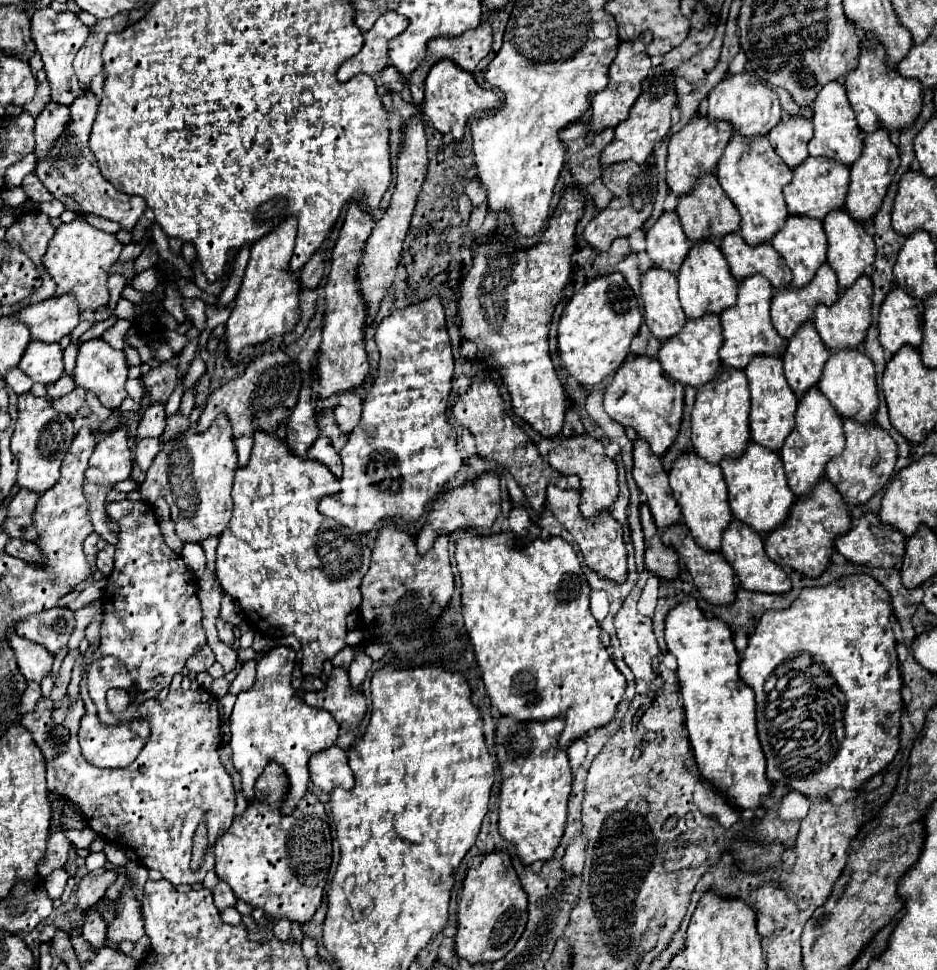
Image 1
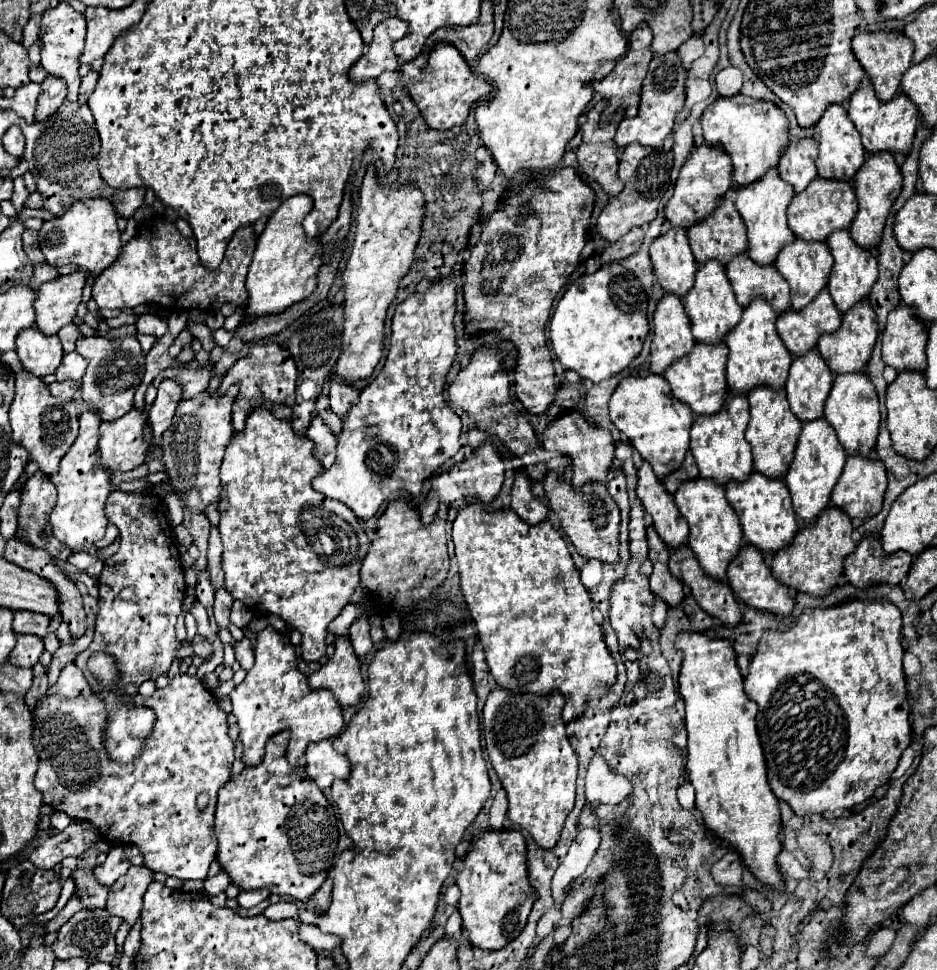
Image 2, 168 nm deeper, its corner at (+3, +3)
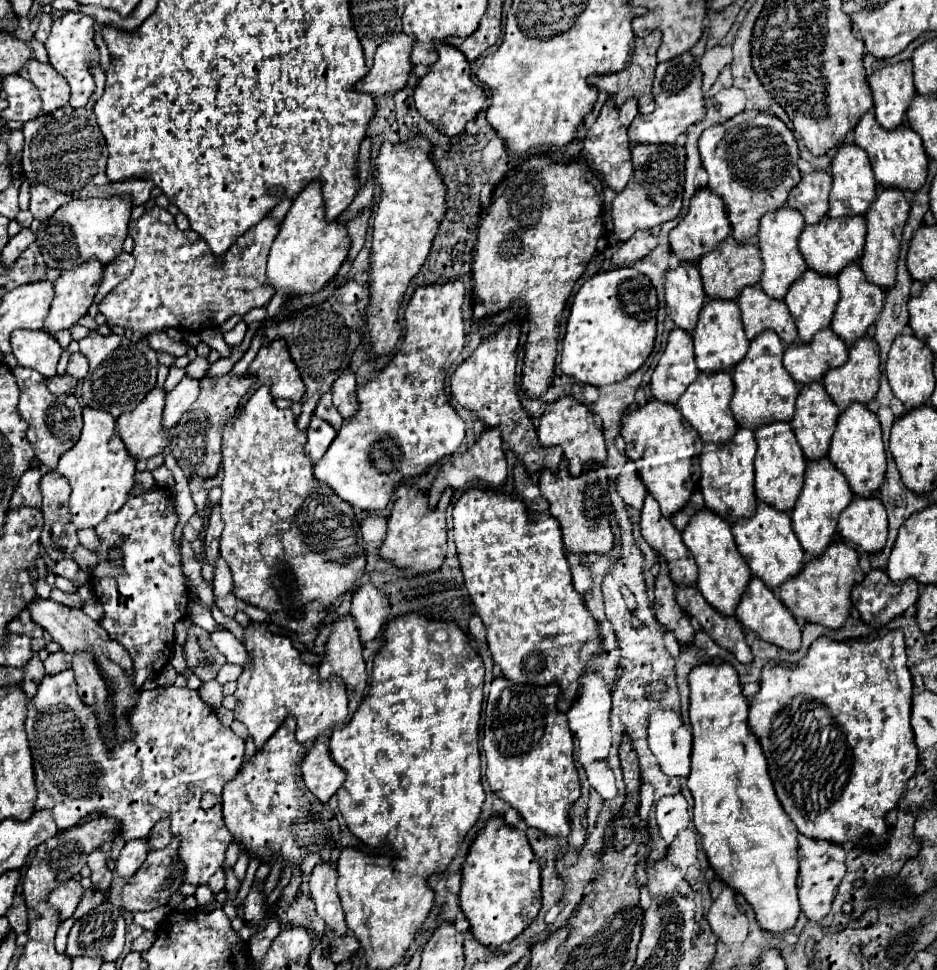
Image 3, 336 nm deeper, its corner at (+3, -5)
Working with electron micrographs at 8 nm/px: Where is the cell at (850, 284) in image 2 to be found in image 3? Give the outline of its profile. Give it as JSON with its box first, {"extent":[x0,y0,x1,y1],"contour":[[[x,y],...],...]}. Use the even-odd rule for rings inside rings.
{"extent":[830,262,884,346],"contour":[[[850,262],[848,266],[844,266],[844,270],[838,274],[838,286],[840,286],[840,300],[836,306],[836,316],[832,318],[830,326],[846,342],[846,346],[852,346],[852,342],[862,338],[868,326],[876,322],[876,316],[880,314],[884,304],[884,290],[868,282],[856,262]]]}

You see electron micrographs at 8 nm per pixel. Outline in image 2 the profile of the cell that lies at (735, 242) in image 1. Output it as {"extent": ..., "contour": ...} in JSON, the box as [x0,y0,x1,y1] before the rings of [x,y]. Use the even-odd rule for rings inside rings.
{"extent":[726,254,790,314],"contour":[[[740,254],[726,266],[726,274],[742,308],[754,298],[764,298],[778,314],[790,310],[788,282],[774,270],[774,266],[756,266],[746,254]]]}

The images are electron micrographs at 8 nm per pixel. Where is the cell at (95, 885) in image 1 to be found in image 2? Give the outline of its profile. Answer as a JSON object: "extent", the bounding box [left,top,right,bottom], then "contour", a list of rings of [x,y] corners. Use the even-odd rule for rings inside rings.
{"extent":[96,844,130,886],"contour":[[[114,844],[108,852],[108,858],[104,864],[96,866],[96,880],[100,880],[102,884],[112,886],[122,874],[126,874],[130,868],[130,862],[124,854],[124,848],[120,844]]]}

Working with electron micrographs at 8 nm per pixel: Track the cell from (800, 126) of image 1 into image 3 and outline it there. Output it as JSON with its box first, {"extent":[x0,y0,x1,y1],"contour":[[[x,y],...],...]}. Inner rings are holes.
{"extent":[788,170,832,224],"contour":[[[814,170],[812,174],[802,174],[802,180],[788,194],[788,206],[800,210],[806,224],[818,222],[828,214],[828,192],[832,178],[828,170]]]}

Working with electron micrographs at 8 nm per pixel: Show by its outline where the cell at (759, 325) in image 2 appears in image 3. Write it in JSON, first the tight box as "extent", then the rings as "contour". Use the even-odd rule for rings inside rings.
{"extent":[730,332,800,430],"contour":[[[762,332],[756,340],[750,340],[750,348],[744,360],[740,360],[740,364],[736,364],[736,368],[732,370],[734,396],[730,400],[730,408],[740,426],[754,430],[774,420],[792,420],[800,386],[782,366],[782,354],[784,344],[780,344],[780,338],[774,332]]]}

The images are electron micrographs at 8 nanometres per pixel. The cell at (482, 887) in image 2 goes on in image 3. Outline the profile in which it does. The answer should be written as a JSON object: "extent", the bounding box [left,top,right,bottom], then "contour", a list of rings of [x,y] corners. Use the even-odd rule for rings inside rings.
{"extent":[458,816,540,952],"contour":[[[492,816],[462,864],[462,888],[458,898],[474,938],[490,952],[500,950],[520,936],[540,910],[540,864],[526,834],[506,826],[500,816]]]}

